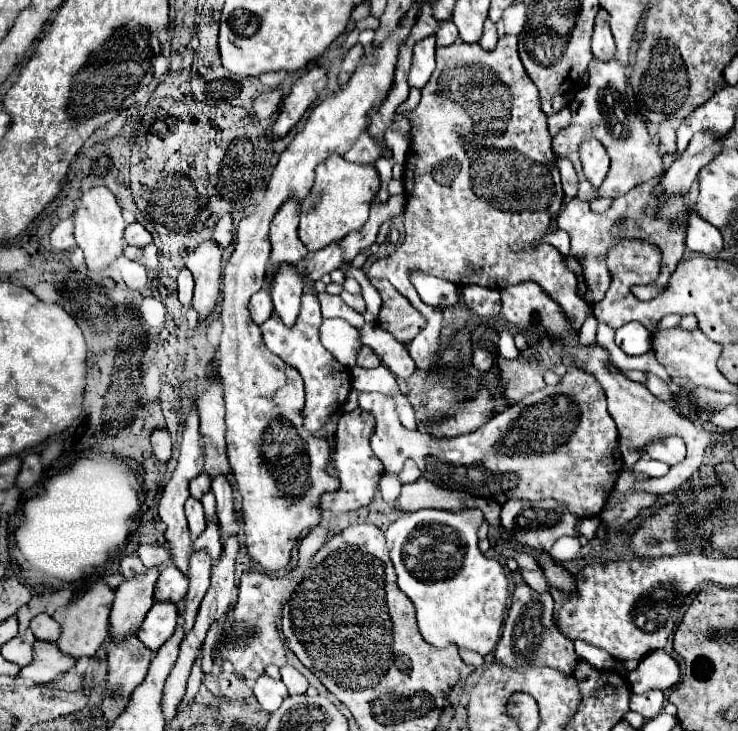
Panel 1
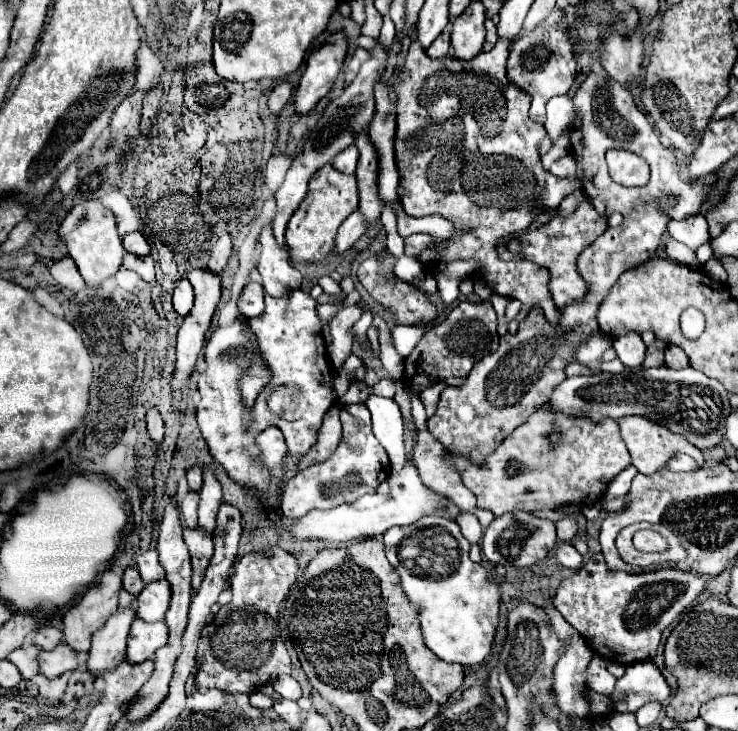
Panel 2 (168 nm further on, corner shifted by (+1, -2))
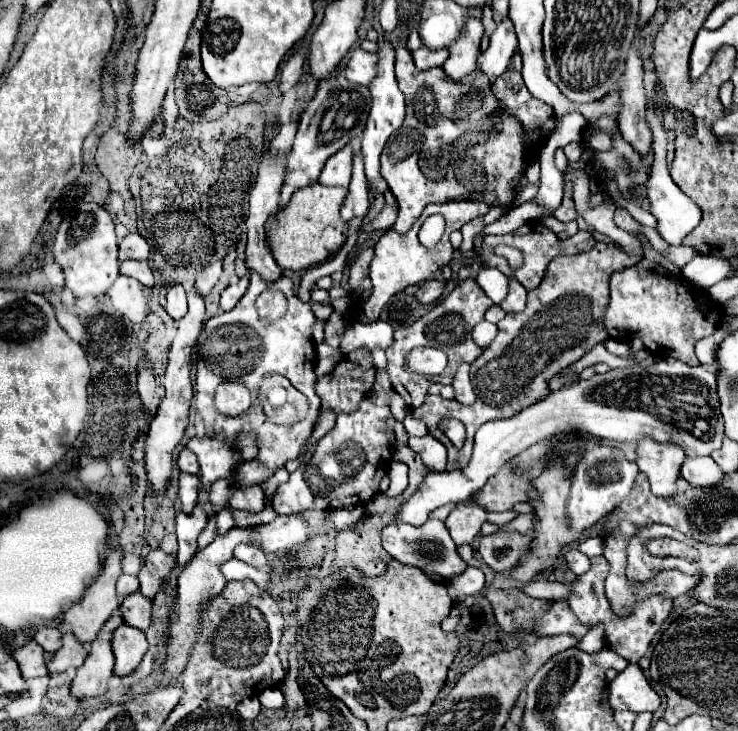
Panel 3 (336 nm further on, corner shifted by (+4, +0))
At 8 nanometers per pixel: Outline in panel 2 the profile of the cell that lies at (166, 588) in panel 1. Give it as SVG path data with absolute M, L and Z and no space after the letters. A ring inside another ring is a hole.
M166 580L146 584L144 590L138 594L136 604L138 604L138 618L142 618L144 622L164 620L166 606L170 604L170 584Z

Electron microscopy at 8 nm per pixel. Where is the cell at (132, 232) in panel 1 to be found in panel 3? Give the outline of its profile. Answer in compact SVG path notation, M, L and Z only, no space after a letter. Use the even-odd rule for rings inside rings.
M133 232L119 240L119 260L127 260L127 258L145 260L147 256L149 256L149 246L141 234Z

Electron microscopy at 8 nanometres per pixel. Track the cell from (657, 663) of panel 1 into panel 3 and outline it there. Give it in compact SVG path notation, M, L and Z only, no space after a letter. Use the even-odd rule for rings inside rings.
M629 664L613 682L609 682L609 704L613 710L655 712L661 698L651 688L639 664Z

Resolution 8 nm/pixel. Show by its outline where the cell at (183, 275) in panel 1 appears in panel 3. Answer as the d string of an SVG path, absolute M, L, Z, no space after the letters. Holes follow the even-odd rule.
M173 284L167 292L167 308L171 318L179 320L183 314L187 314L187 292L181 284Z

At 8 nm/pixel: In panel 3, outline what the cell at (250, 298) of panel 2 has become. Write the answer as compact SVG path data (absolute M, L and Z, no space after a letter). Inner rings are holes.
M243 276L239 278L237 284L229 284L223 294L221 294L221 310L231 310L237 306L239 298L243 298L245 290L249 288L249 276Z

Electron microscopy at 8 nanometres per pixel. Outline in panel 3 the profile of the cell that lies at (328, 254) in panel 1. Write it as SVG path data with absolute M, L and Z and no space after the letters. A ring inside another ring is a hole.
M361 154L353 158L353 178L349 184L349 196L341 208L343 222L349 222L353 218L365 218L371 208L369 200L369 186L363 172L363 158Z

